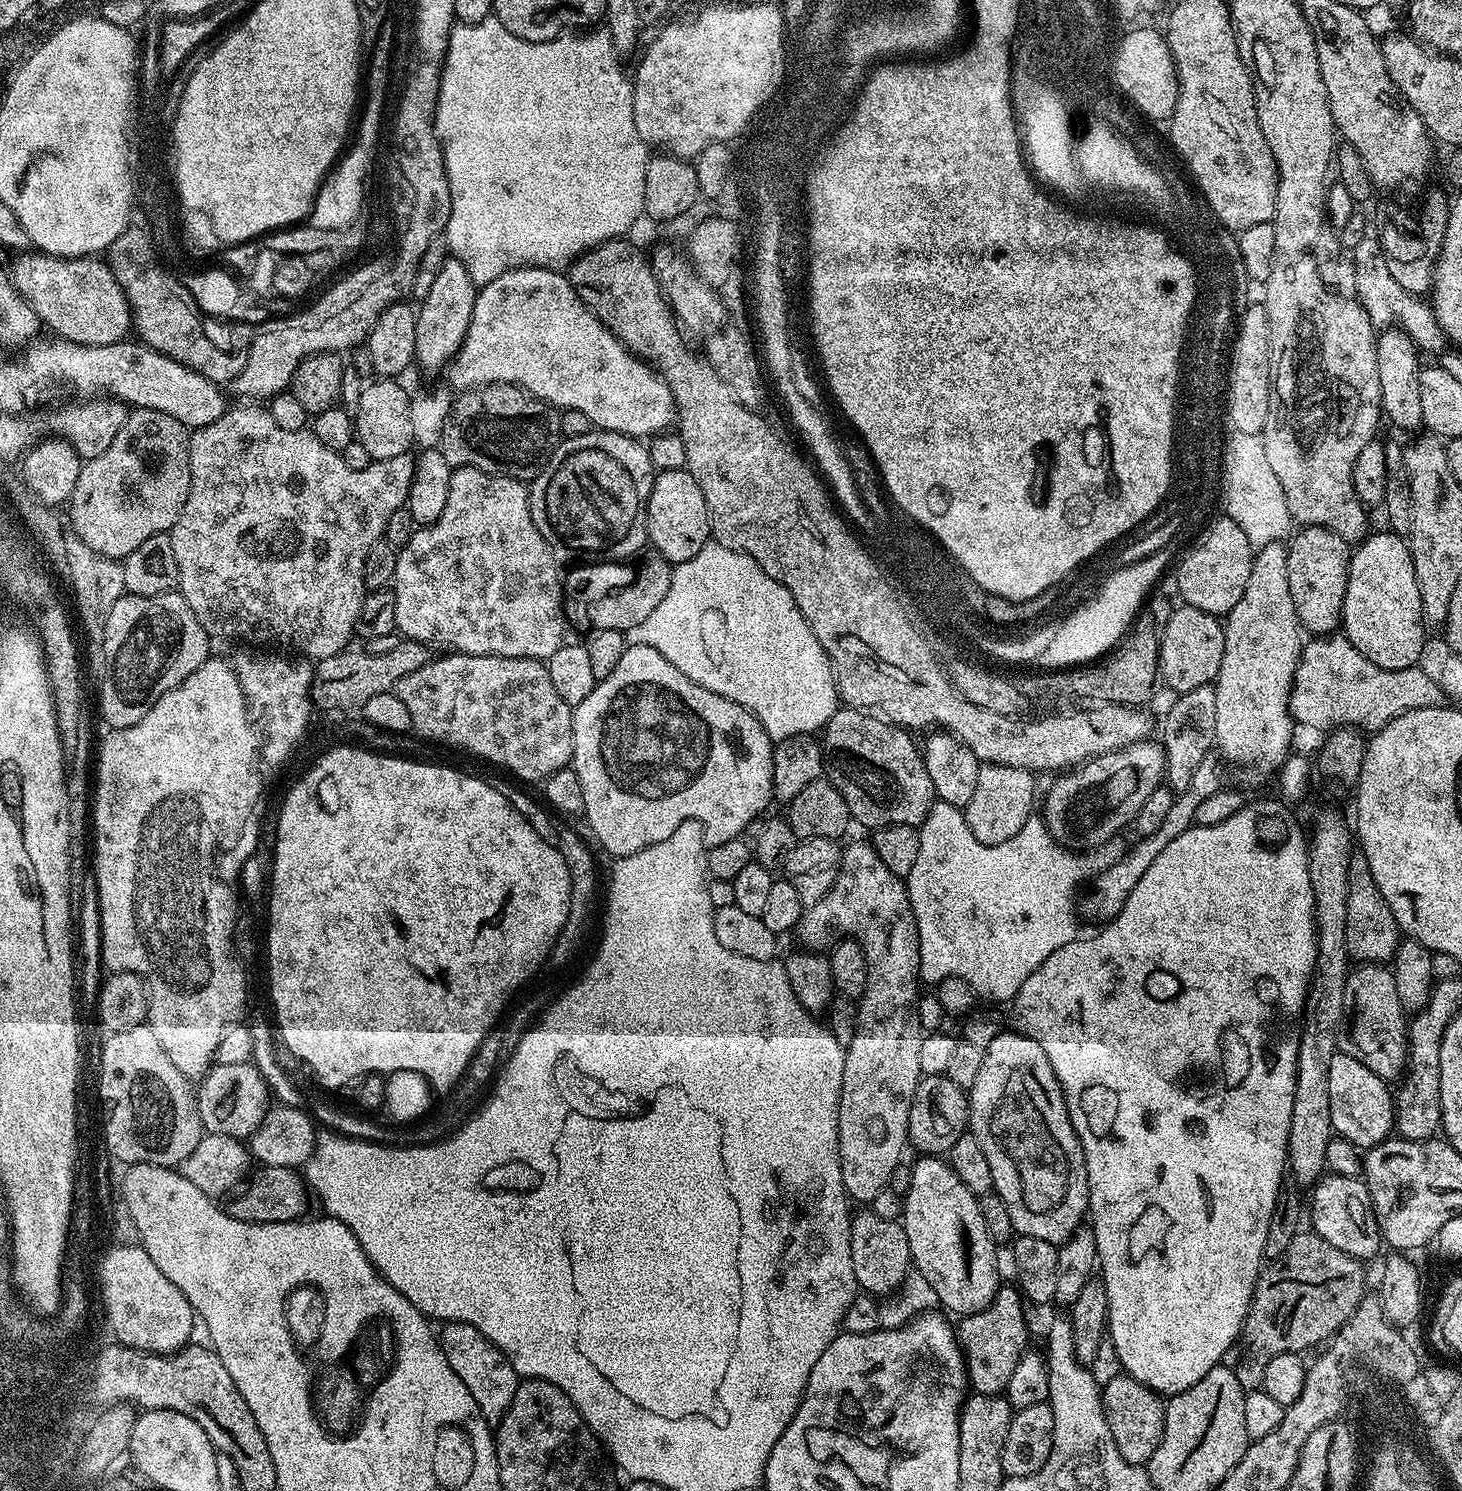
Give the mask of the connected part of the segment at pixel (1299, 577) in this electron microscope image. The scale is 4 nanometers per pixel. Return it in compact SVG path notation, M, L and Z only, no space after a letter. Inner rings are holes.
M1304 526L1299 531L1286 544L1288 549L1286 574L1290 578L1290 594L1294 598L1294 610L1305 633L1335 633L1341 627L1344 615L1348 564L1352 561L1353 549L1349 541L1334 534L1334 530L1329 528Z

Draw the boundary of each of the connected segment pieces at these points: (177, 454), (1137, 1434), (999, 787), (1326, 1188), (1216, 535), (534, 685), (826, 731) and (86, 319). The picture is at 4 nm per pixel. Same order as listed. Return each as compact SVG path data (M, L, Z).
M132 408L129 411L126 422L122 422L122 430L118 430L118 434L114 434L114 442L110 442L110 446L106 446L106 450L102 450L102 454L98 454L98 458L81 463L80 473L78 474L78 486L74 486L70 501L72 524L76 527L72 528L75 535L79 536L82 542L86 542L86 546L90 546L90 550L94 550L103 556L109 556L111 560L123 561L124 557L129 556L134 550L138 550L138 546L142 546L142 542L146 542L146 538L150 538L159 532L171 533L174 522L178 522L178 518L182 514L182 506L186 506L186 498L190 494L189 435L189 428L182 422L178 422L178 418L170 418L170 414L162 414L153 408Z
M1121 1374L1104 1386L1102 1395L1106 1422L1110 1426L1110 1434L1114 1434L1118 1454L1122 1454L1122 1458L1131 1464L1147 1465L1162 1438L1165 1401L1145 1384L1127 1374Z
M981 763L974 798L970 798L962 810L974 838L983 844L997 844L1014 838L1014 834L1018 834L1018 830L1022 830L1022 826L1026 826L1028 819L1034 815L1032 803L1038 800L1036 780L1033 773L1021 768Z
M1325 1174L1311 1185L1312 1224L1311 1231L1321 1236L1330 1246L1342 1250L1346 1255L1361 1262L1382 1248L1380 1227L1376 1224L1376 1215L1372 1209L1372 1199L1367 1183L1355 1176L1334 1176Z
M1227 514L1221 520L1213 519L1199 533L1200 544L1196 544L1180 560L1180 569L1176 572L1176 588L1185 605L1208 612L1217 618L1227 617L1238 598L1246 591L1246 582L1250 582L1250 570L1254 559L1254 549L1250 538Z
M465 652L440 654L414 673L407 674L395 685L395 694L402 698L410 713L415 735L465 748L500 768L509 768L520 780L542 782L550 774L572 763L573 705L562 702L554 682L550 682L548 665L530 658L502 658L501 656L471 656Z
M837 707L836 713L829 718L822 729L824 749L824 771L826 779L842 794L848 807L849 817L864 828L879 830L890 826L919 826L928 817L932 805L936 803L934 782L926 774L924 757L918 744L912 741L913 733L895 724L888 724L876 716L859 712L857 708Z
M39 250L21 251L10 267L13 286L18 294L38 314L41 325L48 328L61 340L69 340L75 344L116 344L125 339L133 331L132 308L128 305L122 286L114 278L111 268L103 259L92 264L89 256L50 256Z

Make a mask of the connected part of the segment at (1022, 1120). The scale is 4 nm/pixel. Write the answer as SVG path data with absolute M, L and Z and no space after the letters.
M1005 1030L998 1034L996 1038L984 1049L982 1066L978 1070L978 1079L974 1086L967 1089L968 1093L968 1126L970 1134L978 1138L978 1146L982 1146L982 1154L986 1154L986 1162L990 1162L990 1174L992 1175L992 1186L995 1195L1006 1202L1006 1211L1010 1213L1010 1222L1012 1223L1013 1233L1021 1236L1033 1236L1034 1238L1043 1238L1057 1246L1066 1243L1069 1233L1075 1231L1085 1223L1086 1213L1088 1212L1088 1175L1086 1174L1086 1158L1082 1150L1082 1142L1070 1122L1070 1114L1066 1106L1066 1098L1058 1078L1054 1074L1054 1066L1050 1066L1050 1058L1046 1058L1046 1050L1034 1042L1034 1038L1025 1036L1023 1031Z

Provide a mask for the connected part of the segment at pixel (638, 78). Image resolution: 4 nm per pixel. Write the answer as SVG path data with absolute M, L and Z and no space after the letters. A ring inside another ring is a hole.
M708 4L705 8L697 10L693 16L685 20L676 20L673 24L665 23L656 41L644 52L640 65L636 68L636 76L632 80L632 101L634 102L634 126L638 126L638 134L647 142L649 149L663 150L669 156L676 156L680 160L695 161L696 155L706 146L715 143L717 137L731 136L733 132L740 131L745 121L756 118L756 104L772 92L772 72L776 72L776 48L784 48L786 43L786 21L785 13L775 8L772 4Z

